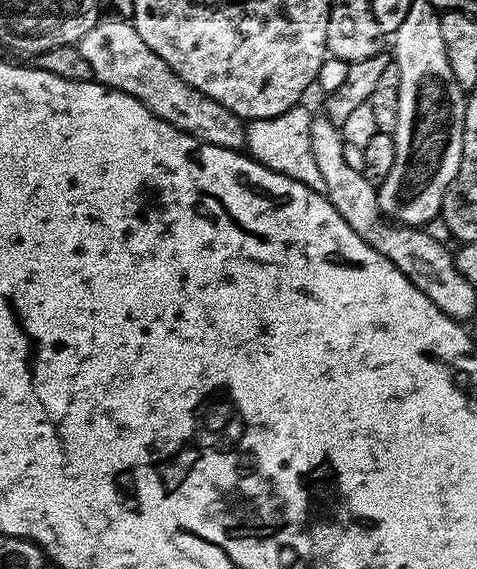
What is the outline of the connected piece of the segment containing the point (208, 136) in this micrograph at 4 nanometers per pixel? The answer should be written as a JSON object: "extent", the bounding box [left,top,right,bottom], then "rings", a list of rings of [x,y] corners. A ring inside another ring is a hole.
{"extent":[79,17,246,151],"rings":[[[120,17],[101,18],[100,22],[86,33],[79,41],[82,57],[86,57],[92,70],[92,79],[97,83],[105,83],[107,87],[113,87],[116,91],[130,93],[150,113],[154,113],[162,121],[174,125],[174,129],[184,131],[190,137],[194,137],[199,143],[209,143],[225,147],[231,151],[240,151],[246,143],[246,123],[239,119],[226,105],[218,105],[206,93],[198,93],[198,89],[191,87],[142,37],[138,37],[138,29],[130,21]]]}

